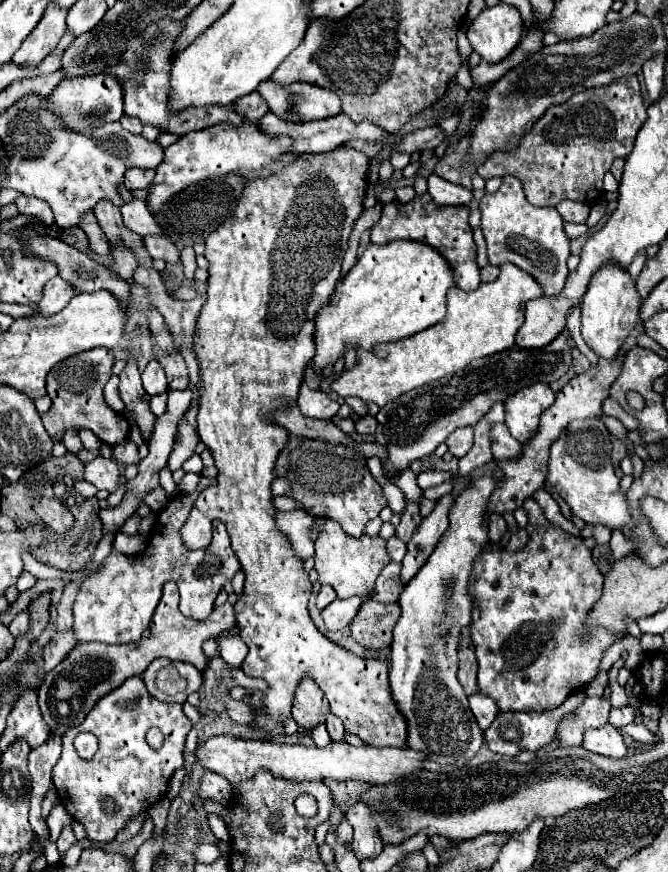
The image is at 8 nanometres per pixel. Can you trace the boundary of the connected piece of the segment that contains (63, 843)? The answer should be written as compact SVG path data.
M66 826L66 828L62 830L62 834L60 834L60 838L58 838L56 844L58 844L58 852L60 852L60 856L64 856L64 852L68 852L70 846L74 846L74 844L80 845L80 841L74 836L72 826Z

